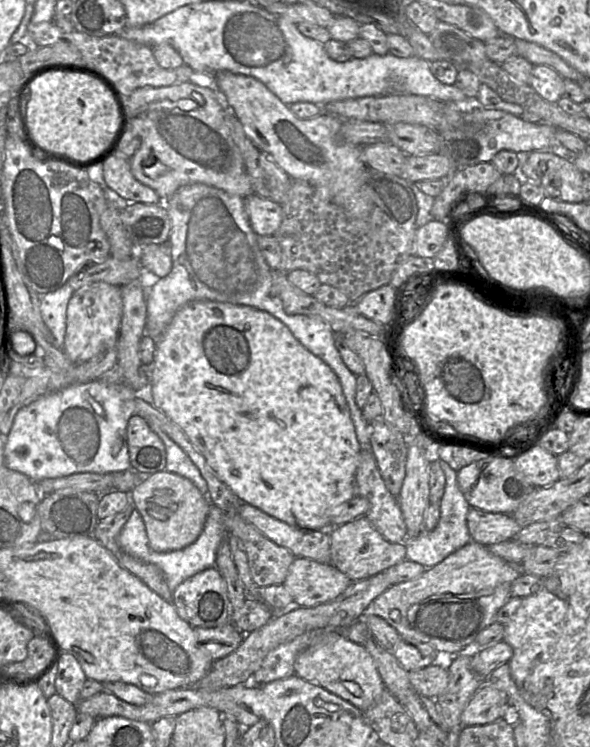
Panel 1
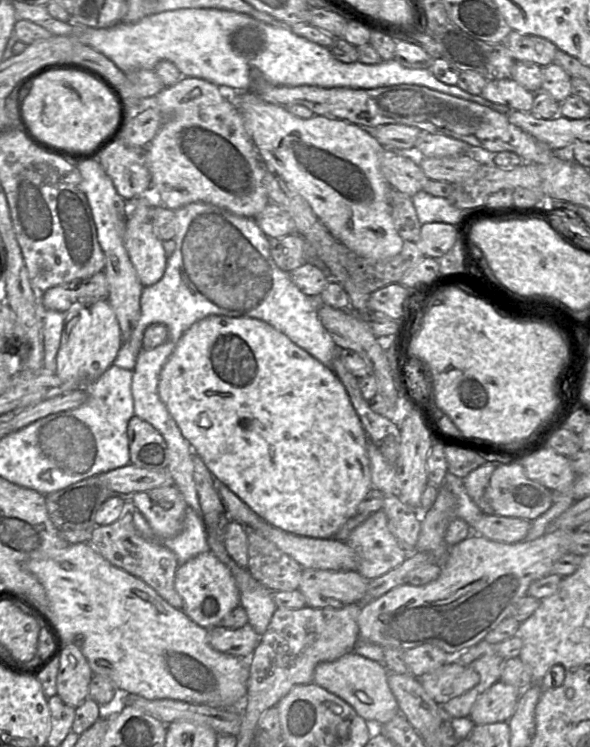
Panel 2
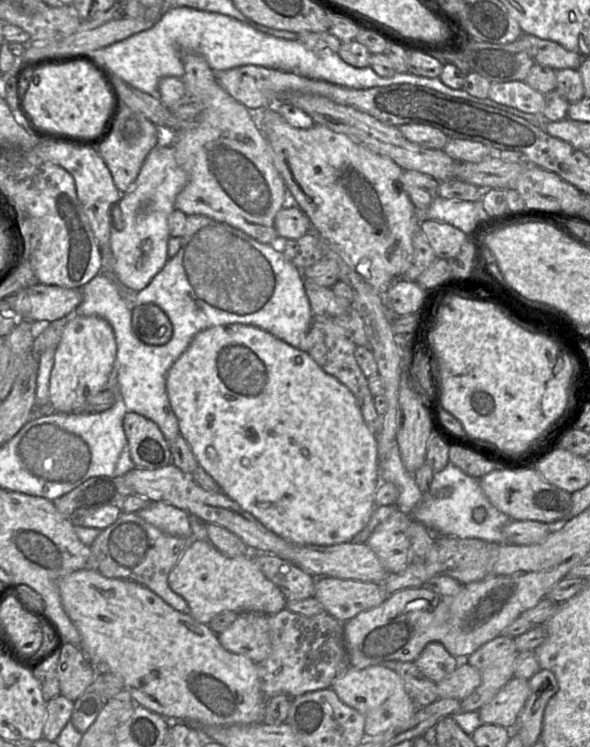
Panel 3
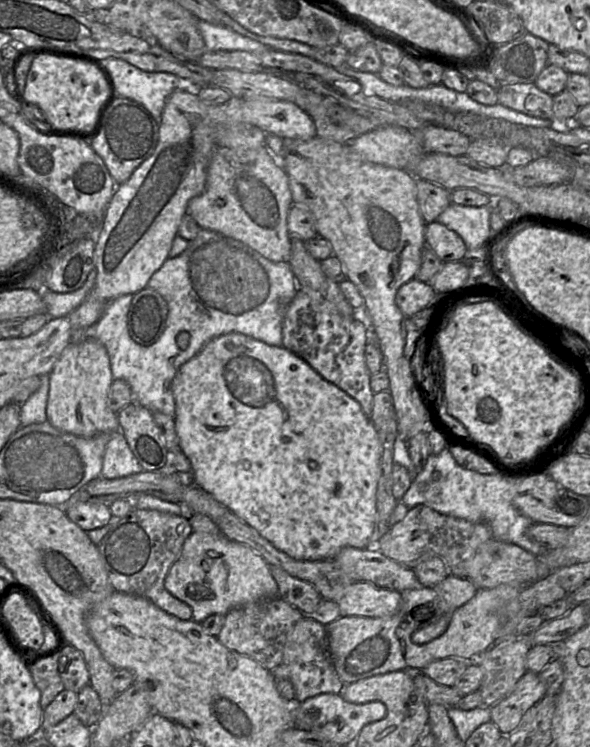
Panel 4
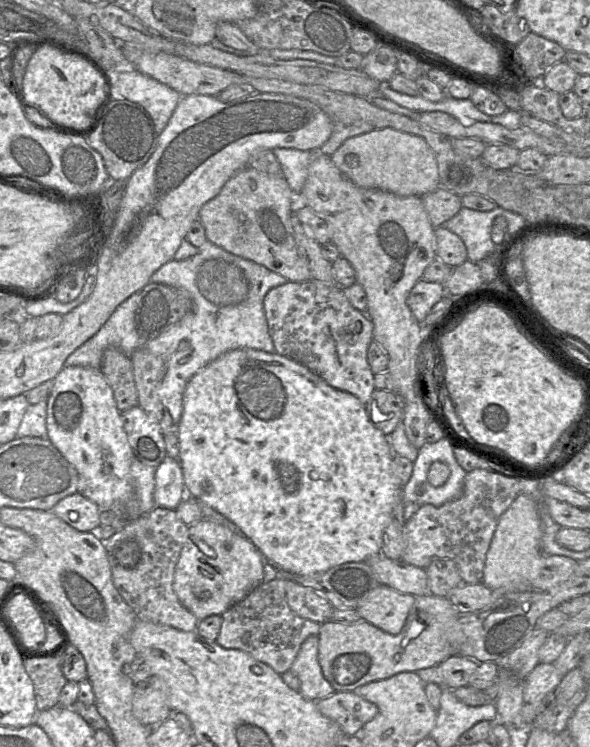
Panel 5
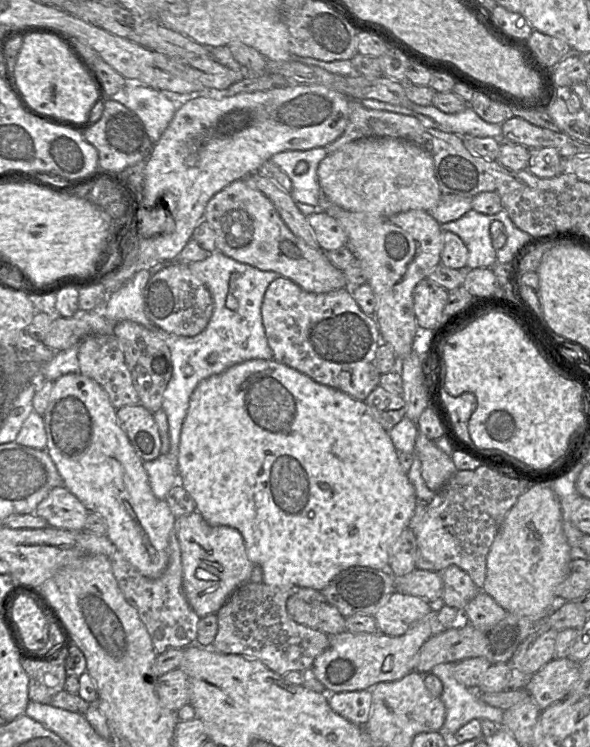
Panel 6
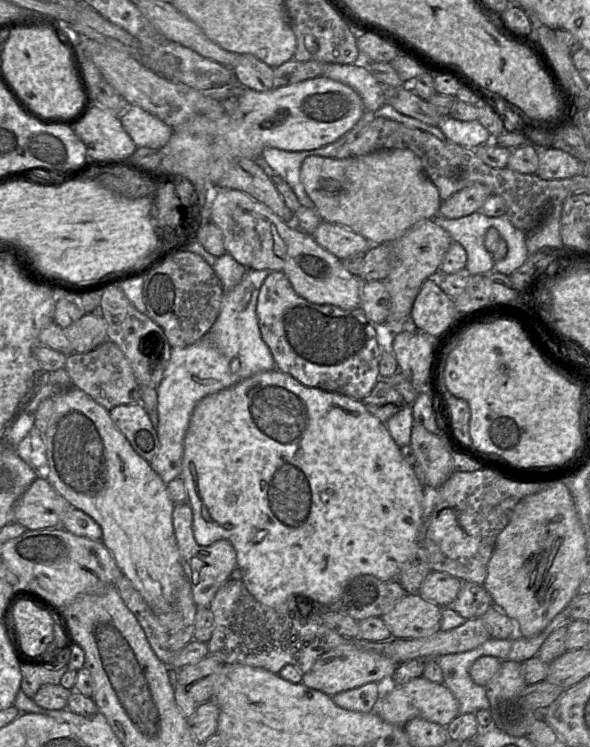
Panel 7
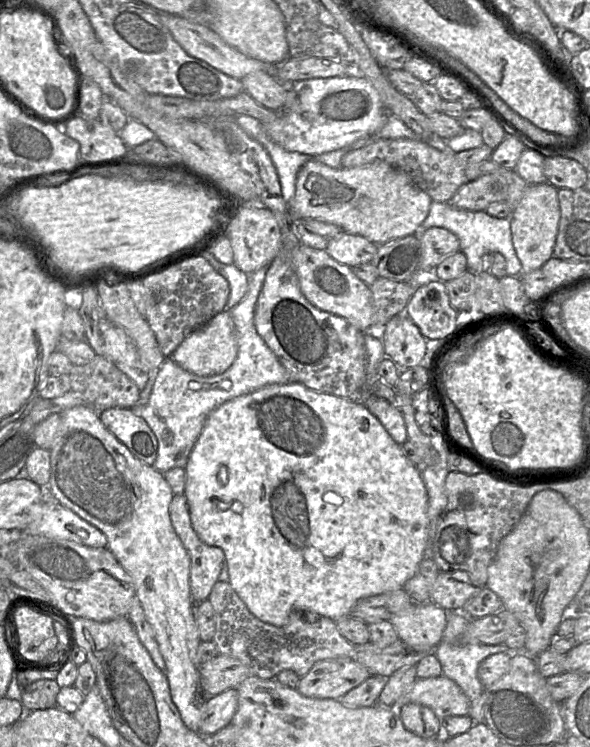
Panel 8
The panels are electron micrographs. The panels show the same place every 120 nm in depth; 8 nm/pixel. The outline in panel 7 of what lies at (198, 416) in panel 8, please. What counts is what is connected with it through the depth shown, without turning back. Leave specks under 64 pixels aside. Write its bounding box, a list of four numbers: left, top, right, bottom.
[149,269,276,485]

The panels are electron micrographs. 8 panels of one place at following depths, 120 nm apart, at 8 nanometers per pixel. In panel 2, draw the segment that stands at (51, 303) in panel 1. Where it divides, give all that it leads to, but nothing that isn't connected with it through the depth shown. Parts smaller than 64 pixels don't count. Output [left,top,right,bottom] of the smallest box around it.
[43,310,65,374]

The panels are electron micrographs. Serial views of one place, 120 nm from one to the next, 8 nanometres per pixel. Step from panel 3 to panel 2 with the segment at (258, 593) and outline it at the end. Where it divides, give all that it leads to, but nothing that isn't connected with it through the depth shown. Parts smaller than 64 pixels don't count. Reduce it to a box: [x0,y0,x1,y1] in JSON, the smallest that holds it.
[174,551,240,629]

